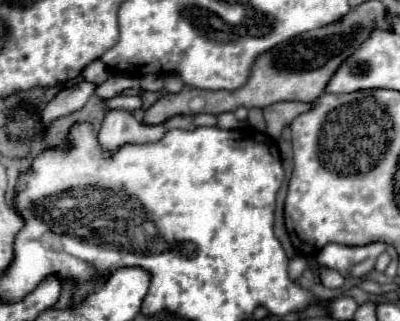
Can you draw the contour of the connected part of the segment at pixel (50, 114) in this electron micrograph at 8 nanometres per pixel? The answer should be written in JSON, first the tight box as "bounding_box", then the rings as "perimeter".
{"bounding_box":[42,81,96,123],"perimeter":[[[80,81],[74,87],[62,89],[44,109],[42,109],[42,121],[52,123],[58,117],[64,117],[68,113],[74,113],[84,107],[88,97],[94,93],[96,85],[90,81]]]}

